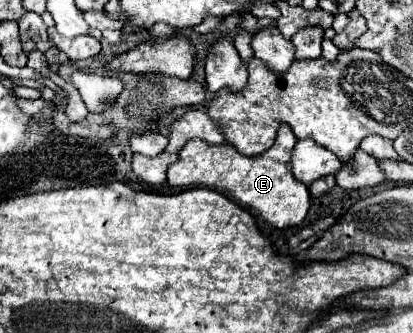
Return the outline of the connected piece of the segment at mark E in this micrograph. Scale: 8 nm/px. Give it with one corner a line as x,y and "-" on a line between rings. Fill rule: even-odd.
279,126
279,136
275,144
261,156
243,156
231,144
211,146
203,140
189,140
179,152
179,160
169,166
167,182
177,188
205,186
227,194
237,204
255,210
267,224
275,228
299,226
311,206
309,190
305,184
297,182
291,172
291,152
295,148
295,134
289,126

